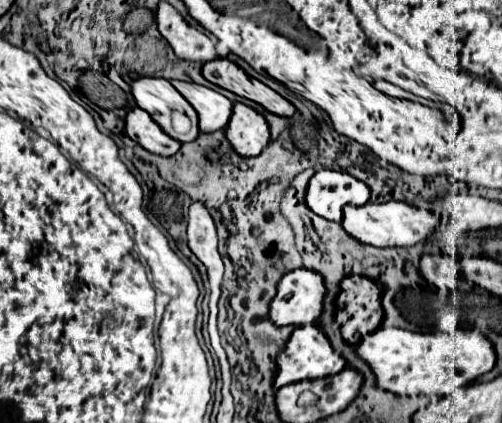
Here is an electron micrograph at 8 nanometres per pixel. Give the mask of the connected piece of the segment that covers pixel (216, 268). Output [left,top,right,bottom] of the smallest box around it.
[188,203,224,297]

